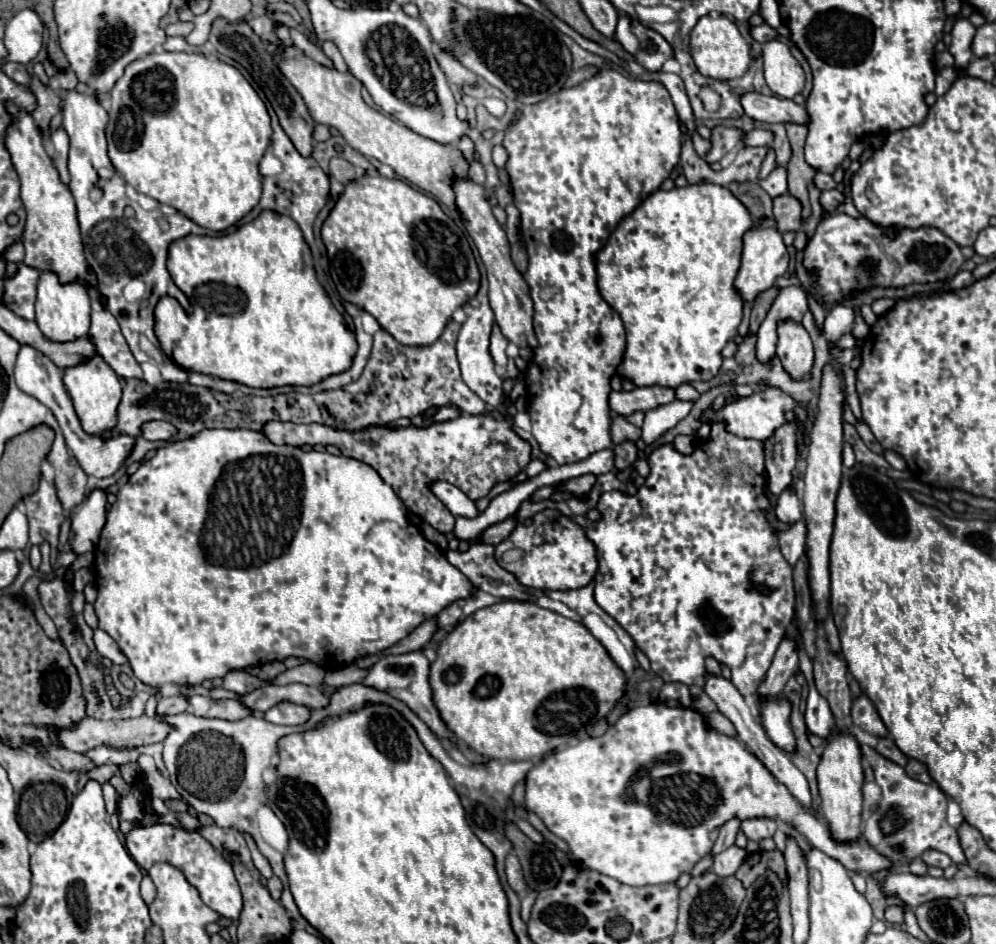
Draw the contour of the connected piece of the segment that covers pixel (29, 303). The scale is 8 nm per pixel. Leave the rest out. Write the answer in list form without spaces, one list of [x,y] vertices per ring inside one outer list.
[[[18,264],[14,278],[4,280],[4,298],[2,304],[16,312],[22,318],[34,320],[34,300],[36,300],[36,282],[40,272],[36,268]]]

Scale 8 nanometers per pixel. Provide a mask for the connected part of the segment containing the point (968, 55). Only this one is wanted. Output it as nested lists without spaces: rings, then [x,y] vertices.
[[[958,18],[952,28],[952,44],[948,52],[954,56],[954,68],[966,68],[974,56],[972,52],[972,38],[976,34],[976,28],[966,20]]]

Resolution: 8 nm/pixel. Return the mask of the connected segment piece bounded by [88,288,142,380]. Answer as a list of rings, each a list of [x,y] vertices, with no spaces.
[[[90,288],[88,294],[92,300],[92,326],[88,336],[96,344],[98,354],[104,358],[106,364],[110,364],[110,368],[118,376],[122,376],[122,380],[142,378],[142,368],[134,360],[116,318],[102,306],[94,288]]]

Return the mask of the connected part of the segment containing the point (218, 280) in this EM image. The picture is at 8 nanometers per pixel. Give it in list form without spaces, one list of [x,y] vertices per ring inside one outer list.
[[[264,210],[256,220],[222,236],[184,236],[168,248],[168,272],[188,296],[192,316],[174,298],[160,298],[154,308],[154,334],[162,352],[186,370],[234,380],[252,388],[310,386],[352,364],[356,338],[320,286],[302,230],[290,216]]]

